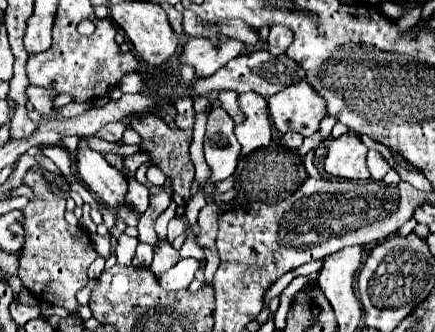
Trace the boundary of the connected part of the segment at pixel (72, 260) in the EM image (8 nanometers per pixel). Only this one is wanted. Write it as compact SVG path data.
M32 170L26 172L24 176L24 184L30 186L36 194L34 200L30 200L30 204L22 210L26 220L24 220L24 248L20 252L20 270L18 270L18 276L22 278L24 286L32 292L36 299L42 303L62 306L66 308L72 316L76 316L76 310L78 310L78 300L76 300L76 294L78 290L82 290L86 284L88 284L88 268L94 260L96 260L96 250L92 248L92 242L90 242L90 234L80 228L80 226L70 226L66 220L64 220L64 198L52 194L48 190L48 184L44 182L44 178Z

